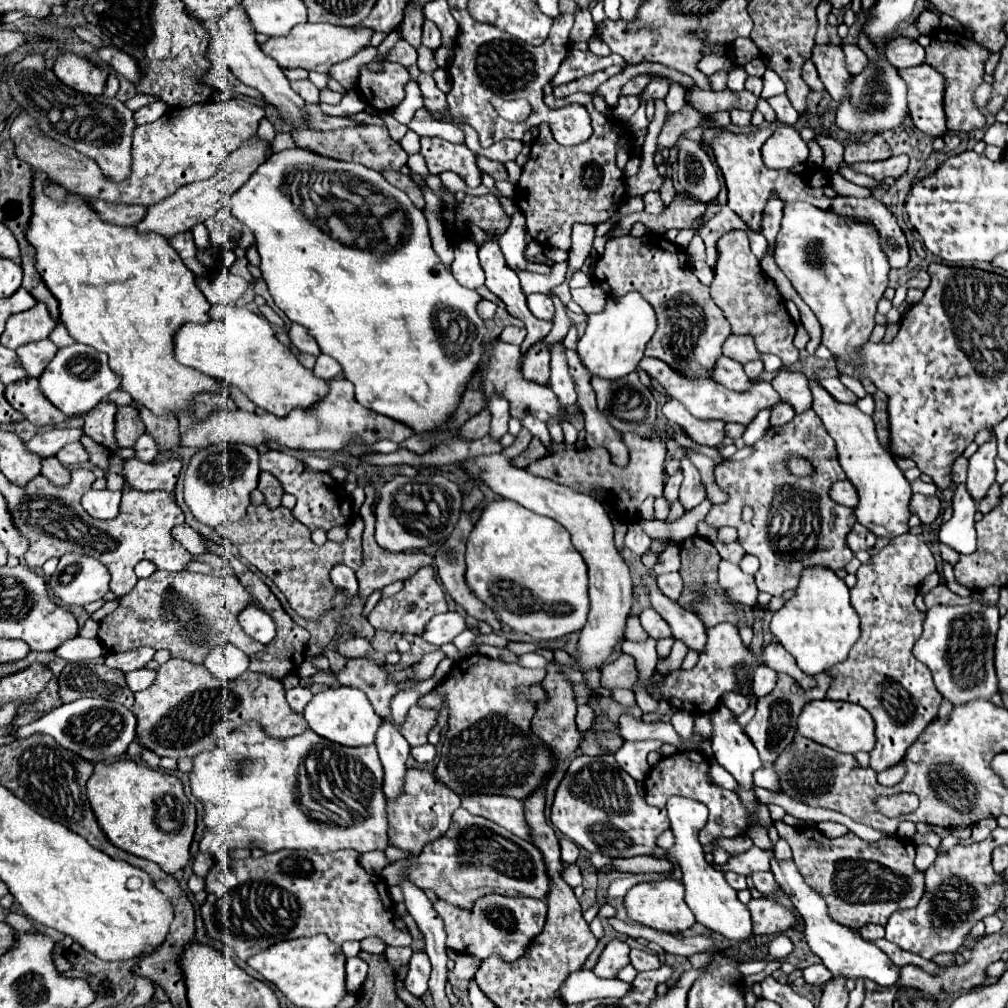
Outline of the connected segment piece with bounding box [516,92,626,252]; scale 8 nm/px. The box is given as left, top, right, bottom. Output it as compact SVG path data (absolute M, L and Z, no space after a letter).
M584 92L570 94L560 100L550 94L544 98L544 102L552 110L568 104L582 104L592 118L594 132L586 142L566 148L554 140L554 134L546 122L540 124L540 134L530 146L530 160L522 168L522 176L516 184L516 204L526 216L526 224L534 242L538 242L540 246L552 246L570 252L572 224L600 224L610 220L626 194L624 174L616 166L616 152L620 144L626 146L626 126L620 120L594 110L590 94Z

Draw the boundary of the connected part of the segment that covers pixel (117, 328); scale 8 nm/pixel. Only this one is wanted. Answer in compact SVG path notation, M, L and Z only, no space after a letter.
M34 170L30 192L32 216L24 236L36 250L34 268L60 302L60 320L68 328L70 336L80 344L104 352L110 368L122 376L120 388L126 390L136 404L150 408L154 414L162 414L164 410L174 414L180 410L192 410L192 396L196 392L228 394L228 390L218 386L214 378L178 364L172 356L172 338L176 328L186 320L206 322L210 304L196 288L194 274L182 264L182 258L170 242L154 232L142 234L136 228L122 228L104 222L80 194L70 194L66 200L56 202L46 194L46 180L50 178L44 172Z

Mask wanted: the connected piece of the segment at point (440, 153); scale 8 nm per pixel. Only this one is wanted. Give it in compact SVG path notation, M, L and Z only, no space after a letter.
M420 138L420 146L430 174L452 170L466 182L468 188L482 184L482 170L476 164L474 152L466 144L452 144L442 138Z

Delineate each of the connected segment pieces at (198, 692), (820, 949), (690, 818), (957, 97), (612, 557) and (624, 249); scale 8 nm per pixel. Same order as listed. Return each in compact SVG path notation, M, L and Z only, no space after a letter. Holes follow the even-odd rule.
M170 658L166 664L158 668L156 682L146 690L136 692L134 696L136 700L132 712L138 718L136 726L138 738L146 748L154 750L158 756L192 758L198 752L212 750L222 736L228 736L234 728L240 728L244 722L250 720L258 720L262 728L266 728L266 734L274 738L296 736L308 728L304 716L288 706L282 682L272 676L250 670L246 670L236 680L224 682L214 678L202 664ZM224 686L226 686L226 700L224 700Z
M792 860L788 862L770 862L770 872L774 874L776 882L790 894L790 902L794 904L794 908L798 910L798 914L804 918L806 922L806 940L808 946L812 948L814 954L818 954L824 962L824 966L832 972L832 978L838 980L838 976L850 978L850 980L858 980L858 978L868 978L874 980L880 986L894 986L898 982L898 966L874 944L866 944L862 938L858 938L850 928L830 920L828 912L826 912L826 902L804 884L802 876L798 874L798 868L794 866Z
M672 796L666 804L666 810L668 810L670 828L674 834L674 844L666 850L666 860L670 860L672 864L678 864L682 870L682 884L686 886L686 904L694 912L696 920L706 928L710 928L712 932L718 932L728 940L746 940L752 934L750 912L738 900L736 890L730 888L730 884L726 882L724 872L716 870L704 860L704 850L698 840L698 832L704 828L708 820L708 808L698 800Z
M936 30L932 34L932 44L926 48L926 64L934 66L938 72L946 76L946 96L944 96L944 110L946 110L946 124L950 130L970 132L976 128L986 126L986 116L974 102L976 88L984 82L984 64L990 52L986 48L974 44L964 32L954 30Z
M502 454L468 458L466 462L462 462L462 468L472 478L480 478L482 482L486 482L498 496L514 500L536 514L550 516L570 532L572 544L582 554L582 558L588 566L588 578L590 578L590 590L588 590L590 612L588 612L586 626L580 630L580 640L576 646L574 660L582 668L600 668L614 652L614 646L624 642L626 620L628 620L630 608L632 608L630 570L614 546L612 520L610 520L604 504L586 494L578 494L572 488L556 484L552 480L528 474L526 470L512 466L510 458L506 458Z
M630 234L620 236L620 238L610 238L606 242L604 254L596 260L594 278L596 278L598 286L612 298L622 298L628 290L636 290L650 302L650 306L654 306L654 312L658 318L658 328L652 336L652 340L646 344L644 356L660 358L660 360L668 362L674 370L688 374L688 376L710 376L714 360L722 354L722 350L720 350L722 340L726 340L726 336L730 336L730 324L724 318L718 304L712 300L710 288L704 286L694 276L688 254L680 246L672 244L670 240L666 240L664 236L658 236L658 234L646 234L642 238L634 238Z

